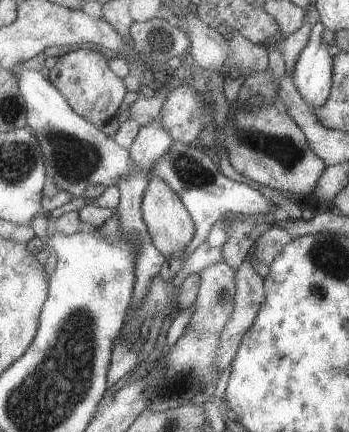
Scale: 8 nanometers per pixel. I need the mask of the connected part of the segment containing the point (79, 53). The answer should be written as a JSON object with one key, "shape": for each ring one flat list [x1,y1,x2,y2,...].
{"shape":[[79,48,58,58,50,69,51,82,64,94,78,115,92,123,106,123,118,113,128,89,124,81,110,69,110,60,102,51]]}

